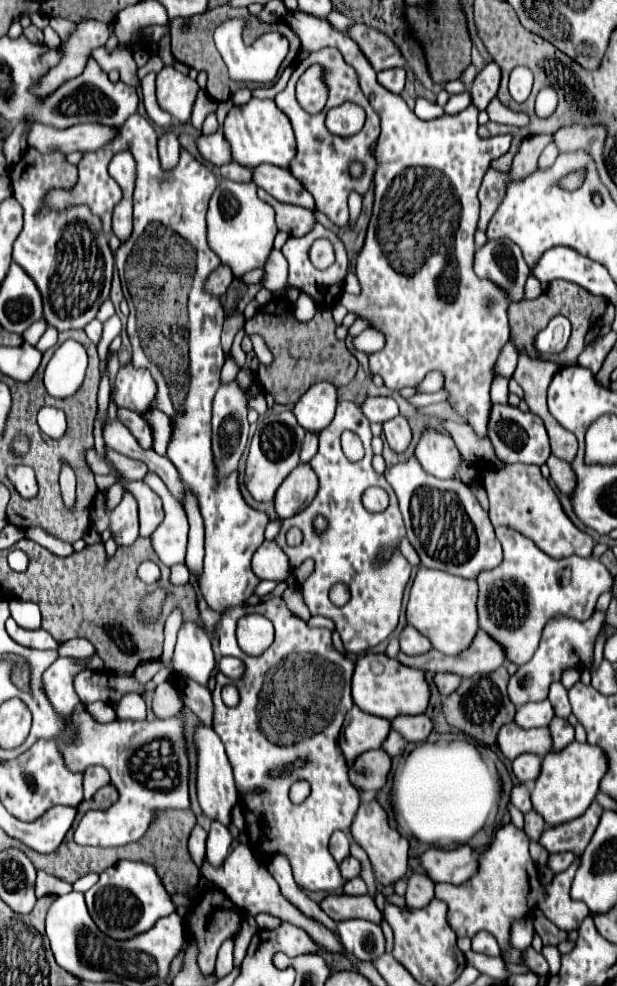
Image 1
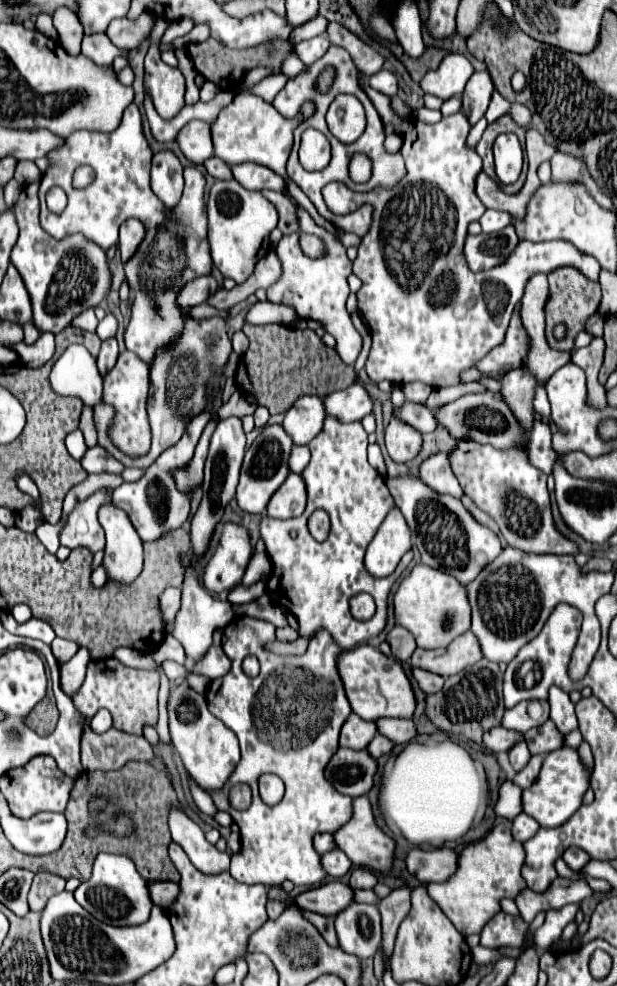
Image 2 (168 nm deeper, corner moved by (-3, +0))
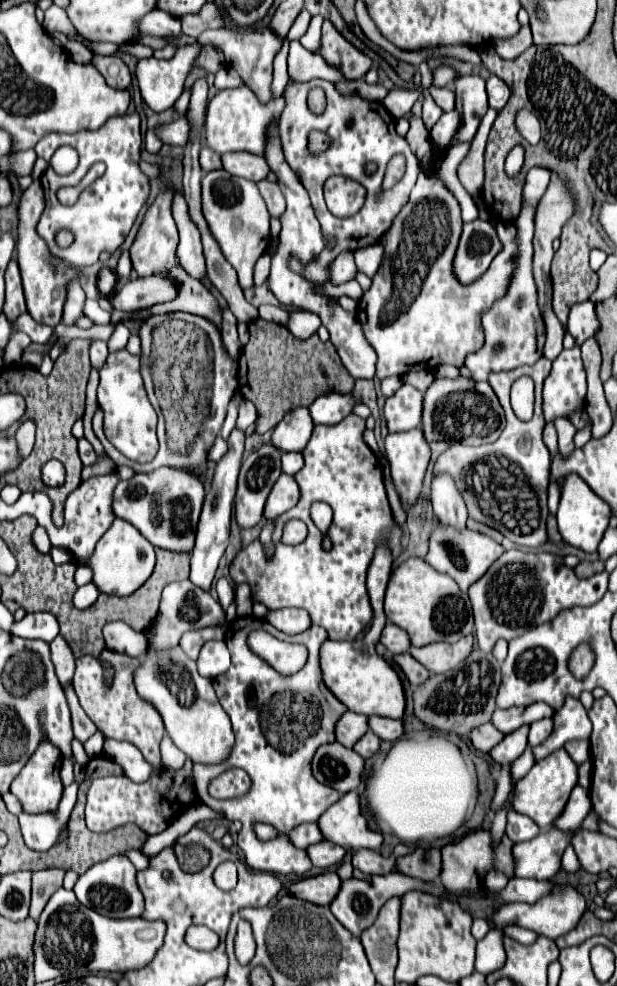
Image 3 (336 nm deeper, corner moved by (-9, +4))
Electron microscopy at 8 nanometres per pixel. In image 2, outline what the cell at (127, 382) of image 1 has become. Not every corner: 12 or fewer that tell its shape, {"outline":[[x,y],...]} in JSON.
{"outline":[[120,352],[104,374],[114,406],[112,444],[130,458],[150,450],[148,364]]}

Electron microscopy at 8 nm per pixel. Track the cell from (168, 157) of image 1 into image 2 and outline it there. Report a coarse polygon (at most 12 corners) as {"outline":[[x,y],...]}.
{"outline":[[172,152],[152,158],[152,190],[174,210],[182,196],[182,164]]}

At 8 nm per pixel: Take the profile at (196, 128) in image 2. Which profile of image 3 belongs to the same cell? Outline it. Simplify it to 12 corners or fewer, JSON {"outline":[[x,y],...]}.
{"outline":[[186,118],[162,124],[156,132],[164,144],[184,148],[192,124]]}

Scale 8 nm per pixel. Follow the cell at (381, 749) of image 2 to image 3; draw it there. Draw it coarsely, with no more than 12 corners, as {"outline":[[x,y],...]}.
{"outline":[[366,732],[354,750],[370,758],[380,750],[380,738]]}

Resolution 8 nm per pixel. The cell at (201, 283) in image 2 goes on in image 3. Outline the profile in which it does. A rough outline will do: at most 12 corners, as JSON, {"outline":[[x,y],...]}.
{"outline":[[172,276],[126,282],[110,298],[114,310],[142,310],[174,300]]}

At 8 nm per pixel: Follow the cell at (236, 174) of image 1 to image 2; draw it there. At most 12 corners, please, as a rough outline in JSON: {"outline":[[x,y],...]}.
{"outline":[[216,156],[204,162],[204,168],[216,180],[230,180],[232,172]]}

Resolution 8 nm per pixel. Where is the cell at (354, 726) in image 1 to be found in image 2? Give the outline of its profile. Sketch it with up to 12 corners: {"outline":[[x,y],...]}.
{"outline":[[350,714],[340,746],[364,750],[378,730],[374,722]]}

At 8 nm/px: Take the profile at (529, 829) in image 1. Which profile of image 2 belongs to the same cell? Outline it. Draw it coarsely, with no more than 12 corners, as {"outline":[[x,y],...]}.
{"outline":[[518,814],[510,826],[514,840],[530,840],[540,826],[528,814]]}

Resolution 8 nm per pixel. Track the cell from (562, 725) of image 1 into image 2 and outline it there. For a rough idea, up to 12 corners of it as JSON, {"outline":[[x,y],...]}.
{"outline":[[554,722],[528,730],[524,740],[532,754],[562,748],[564,736]]}

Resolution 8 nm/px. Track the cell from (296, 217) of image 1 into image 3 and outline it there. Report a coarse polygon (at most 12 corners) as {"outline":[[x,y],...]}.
{"outline":[[260,180],[262,198],[270,216],[280,218],[286,202],[278,182]]}

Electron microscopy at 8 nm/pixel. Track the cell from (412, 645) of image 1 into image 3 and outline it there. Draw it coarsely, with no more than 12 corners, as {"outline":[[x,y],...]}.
{"outline":[[386,622],[380,642],[392,654],[410,650],[408,632]]}

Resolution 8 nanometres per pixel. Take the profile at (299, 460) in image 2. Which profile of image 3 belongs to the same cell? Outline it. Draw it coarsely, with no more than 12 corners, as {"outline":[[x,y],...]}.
{"outline":[[286,452],[282,468],[294,476],[304,466],[302,452]]}

